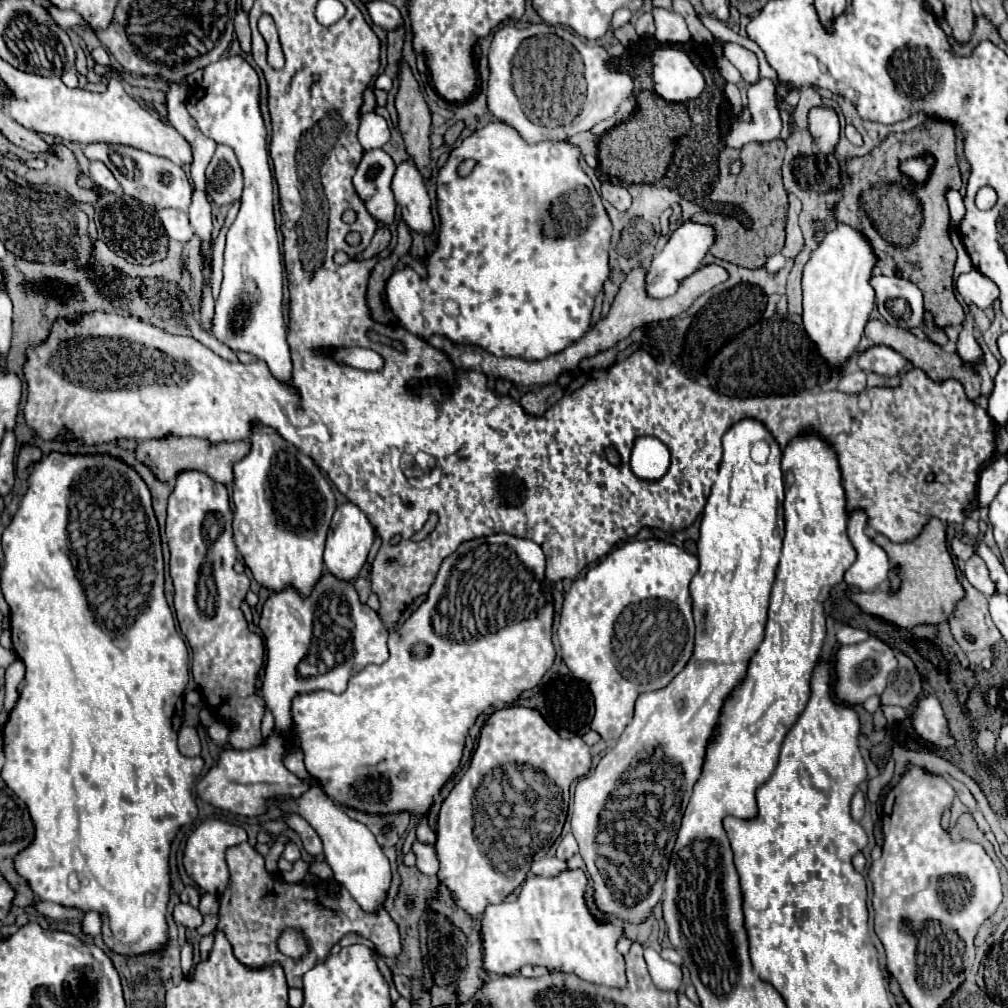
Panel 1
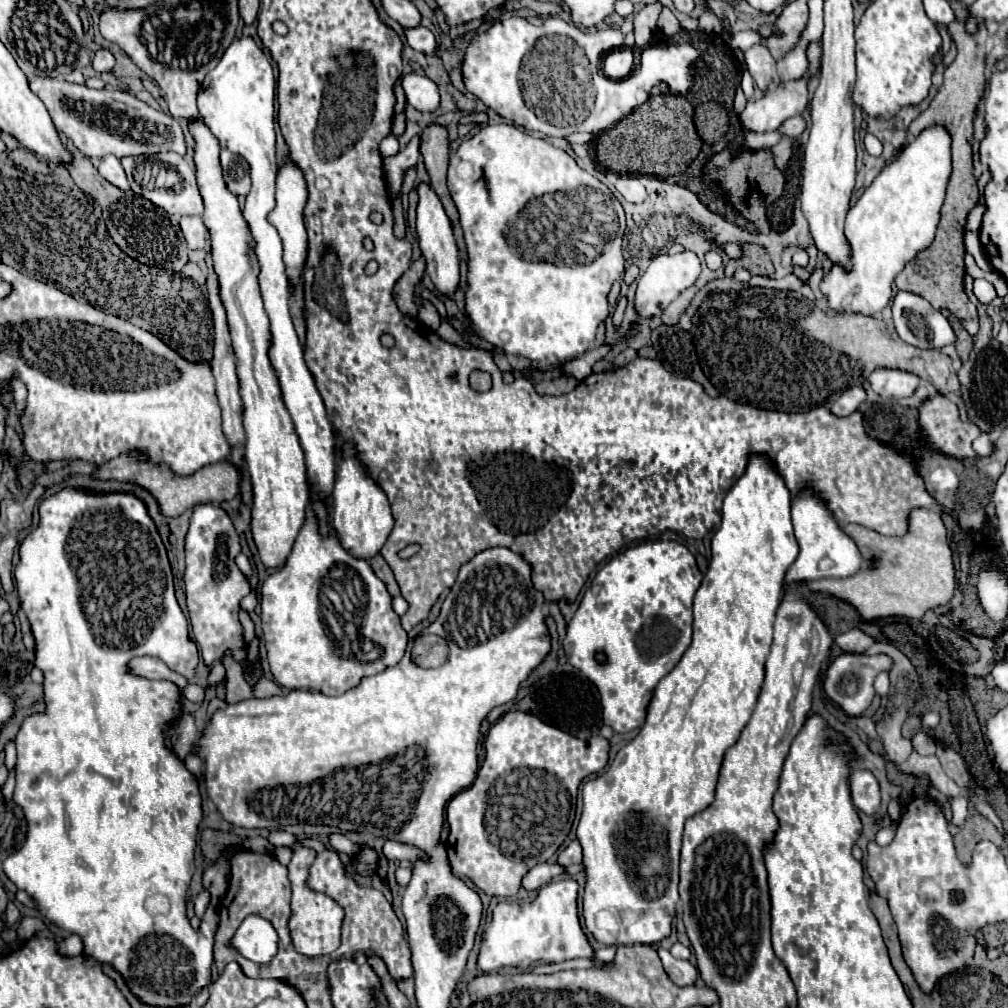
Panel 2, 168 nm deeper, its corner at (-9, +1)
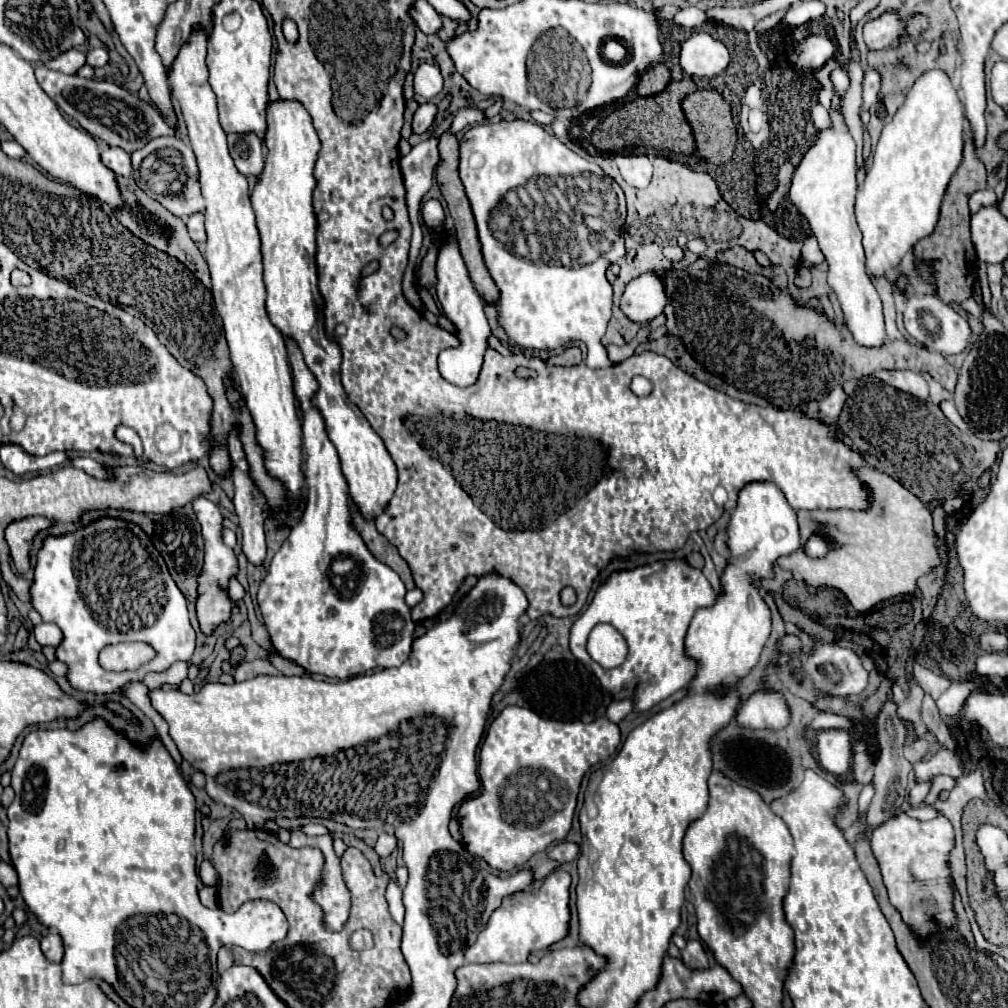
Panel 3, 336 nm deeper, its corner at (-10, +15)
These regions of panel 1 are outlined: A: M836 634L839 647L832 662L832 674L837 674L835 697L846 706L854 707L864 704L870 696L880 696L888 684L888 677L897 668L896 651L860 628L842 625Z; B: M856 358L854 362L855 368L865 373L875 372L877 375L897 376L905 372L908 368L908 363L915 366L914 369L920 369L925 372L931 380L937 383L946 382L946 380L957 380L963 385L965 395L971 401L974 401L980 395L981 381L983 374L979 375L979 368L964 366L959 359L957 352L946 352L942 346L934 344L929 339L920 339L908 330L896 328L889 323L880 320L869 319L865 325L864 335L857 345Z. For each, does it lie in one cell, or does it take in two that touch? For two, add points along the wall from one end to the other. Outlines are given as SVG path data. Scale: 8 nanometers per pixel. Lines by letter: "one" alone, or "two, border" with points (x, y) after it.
A: two, border (870, 637), (858, 643), (839, 646)
B: two, border (857, 356), (871, 346), (882, 345), (891, 347), (908, 362)

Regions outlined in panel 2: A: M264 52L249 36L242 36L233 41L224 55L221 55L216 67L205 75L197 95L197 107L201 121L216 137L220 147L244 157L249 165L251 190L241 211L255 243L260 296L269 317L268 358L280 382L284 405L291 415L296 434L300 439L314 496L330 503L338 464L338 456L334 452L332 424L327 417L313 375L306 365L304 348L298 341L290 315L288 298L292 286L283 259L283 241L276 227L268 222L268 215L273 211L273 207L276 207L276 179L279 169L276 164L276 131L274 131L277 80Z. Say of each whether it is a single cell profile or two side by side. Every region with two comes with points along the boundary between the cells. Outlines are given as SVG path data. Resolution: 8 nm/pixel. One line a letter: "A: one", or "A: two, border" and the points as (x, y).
A: one

